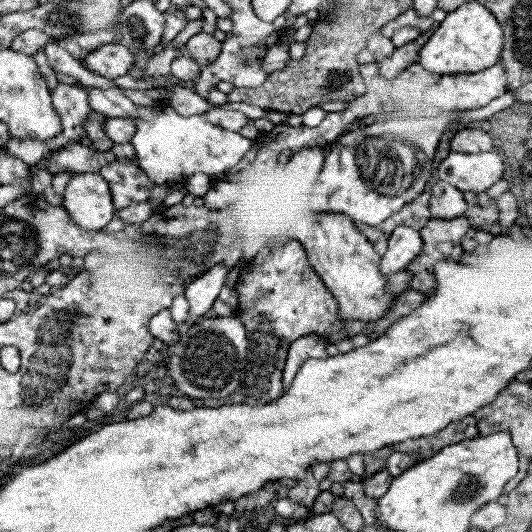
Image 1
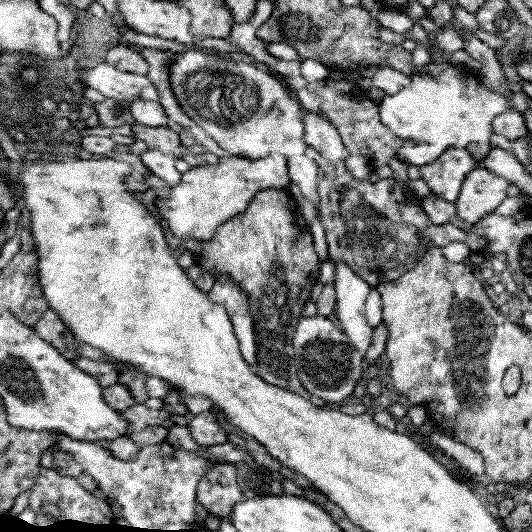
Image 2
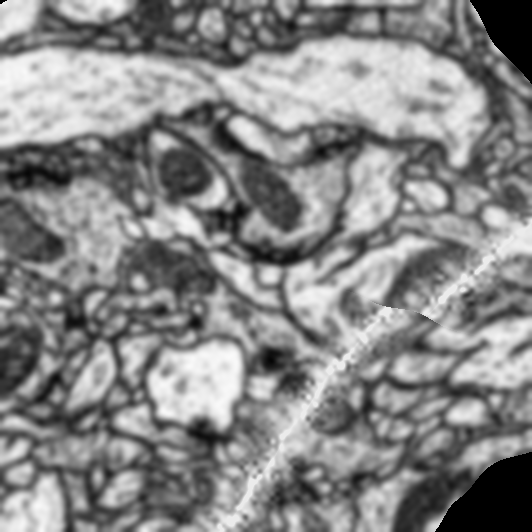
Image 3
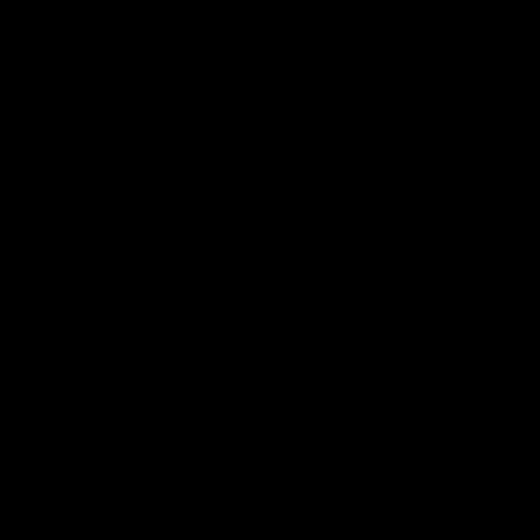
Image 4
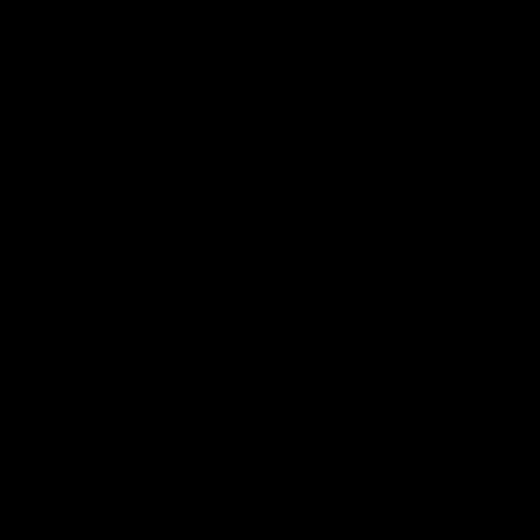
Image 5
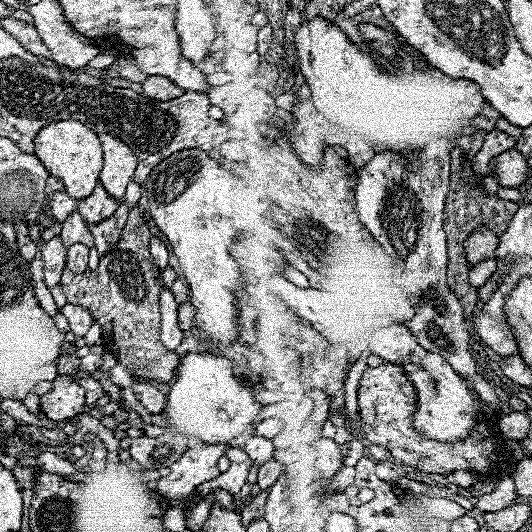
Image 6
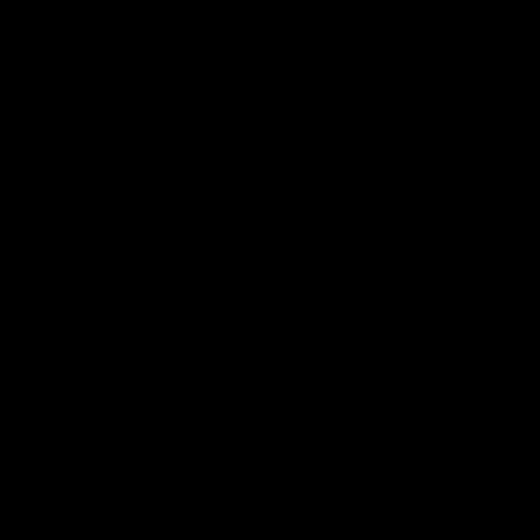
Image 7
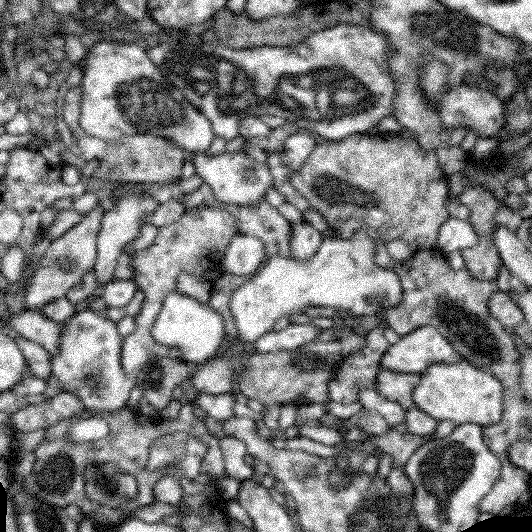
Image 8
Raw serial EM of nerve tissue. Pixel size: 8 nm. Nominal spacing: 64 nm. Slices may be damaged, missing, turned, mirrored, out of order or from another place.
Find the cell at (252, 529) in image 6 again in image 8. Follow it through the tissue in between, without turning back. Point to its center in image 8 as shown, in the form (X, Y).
(58, 311)

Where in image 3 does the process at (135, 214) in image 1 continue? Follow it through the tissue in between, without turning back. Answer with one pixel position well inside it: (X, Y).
(113, 328)

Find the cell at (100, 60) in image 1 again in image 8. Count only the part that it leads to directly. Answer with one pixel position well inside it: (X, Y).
(31, 326)

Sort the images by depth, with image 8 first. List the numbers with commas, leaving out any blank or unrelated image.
8, 6, 3, 2, 1

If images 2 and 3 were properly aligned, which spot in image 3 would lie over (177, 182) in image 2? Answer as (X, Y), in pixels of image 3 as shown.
(401, 187)

